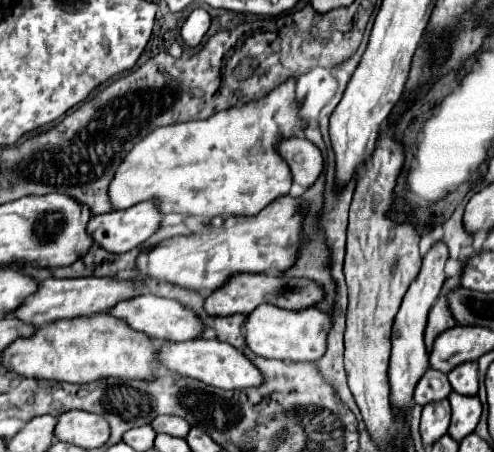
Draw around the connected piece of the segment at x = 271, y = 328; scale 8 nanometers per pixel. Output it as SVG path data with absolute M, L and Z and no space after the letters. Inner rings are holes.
M260 305L248 315L244 335L250 349L260 357L280 361L318 361L326 353L326 339L330 329L330 315L316 307L310 307L306 311L286 311L276 305Z

